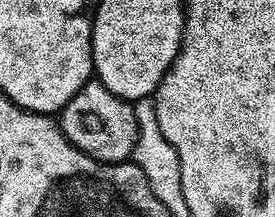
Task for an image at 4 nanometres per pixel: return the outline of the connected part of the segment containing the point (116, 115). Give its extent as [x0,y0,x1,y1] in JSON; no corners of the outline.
[59,80,137,162]

